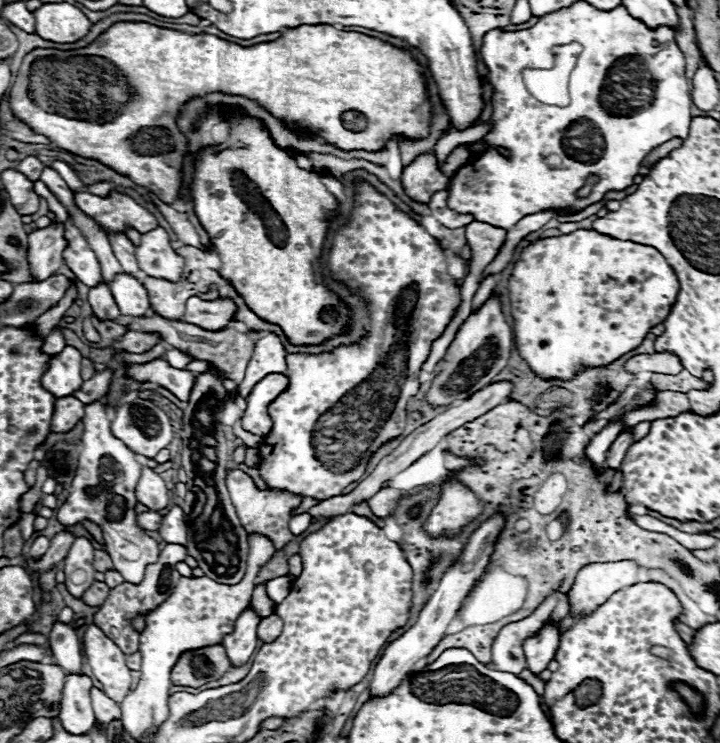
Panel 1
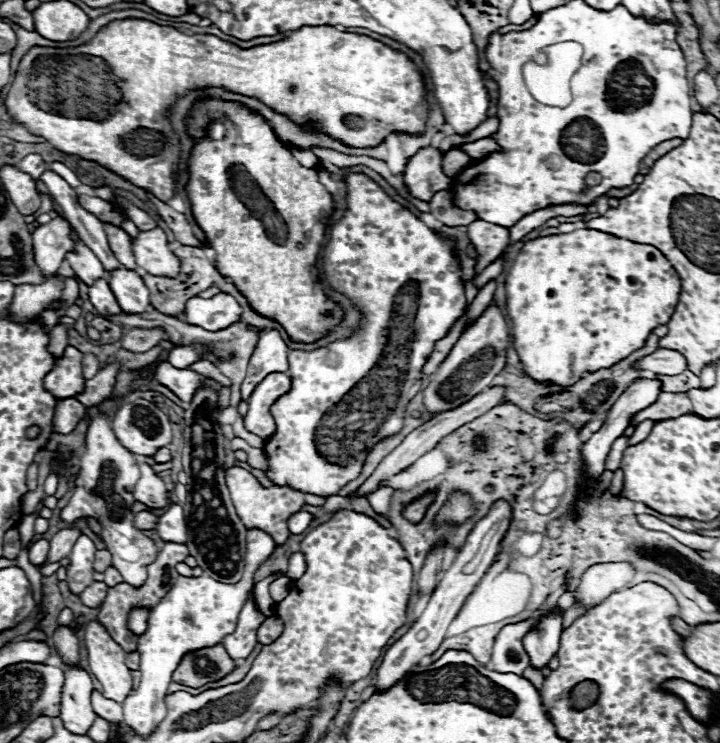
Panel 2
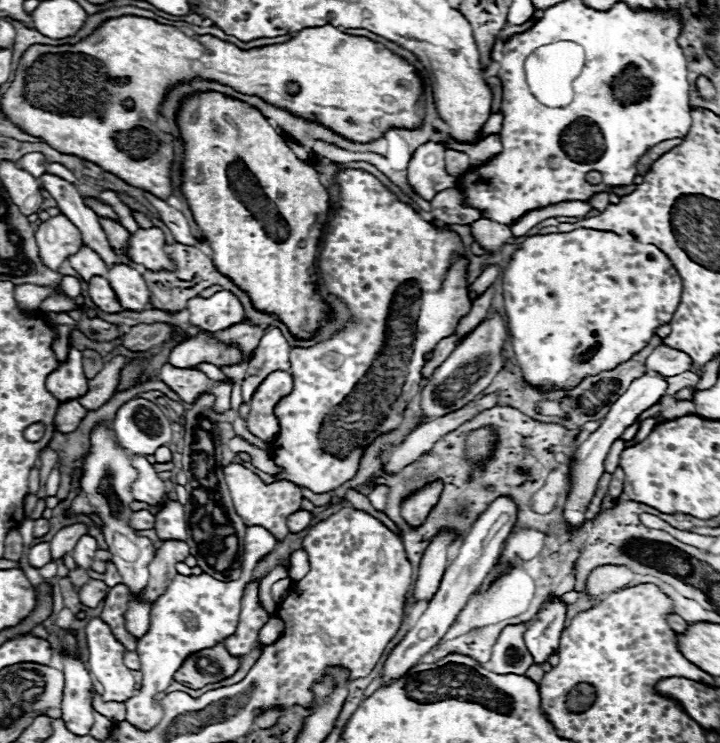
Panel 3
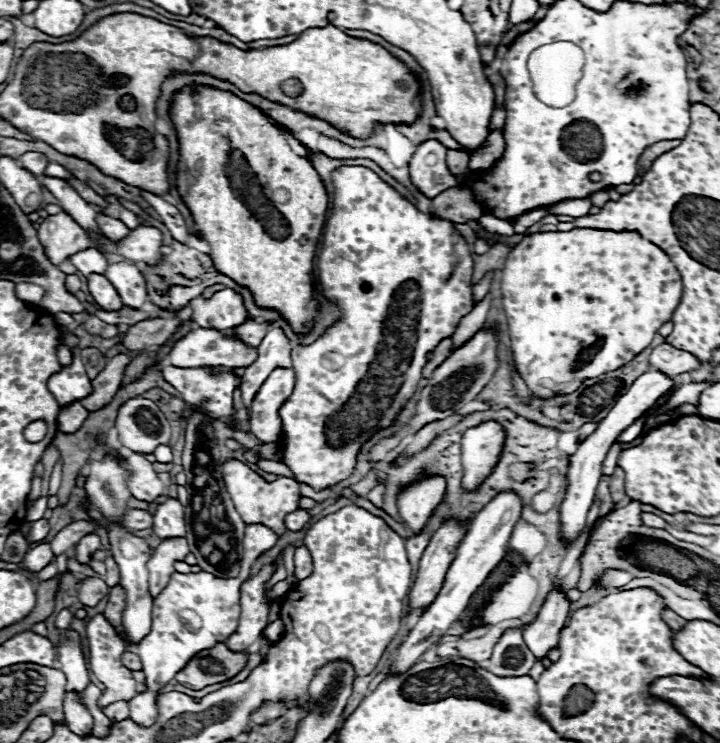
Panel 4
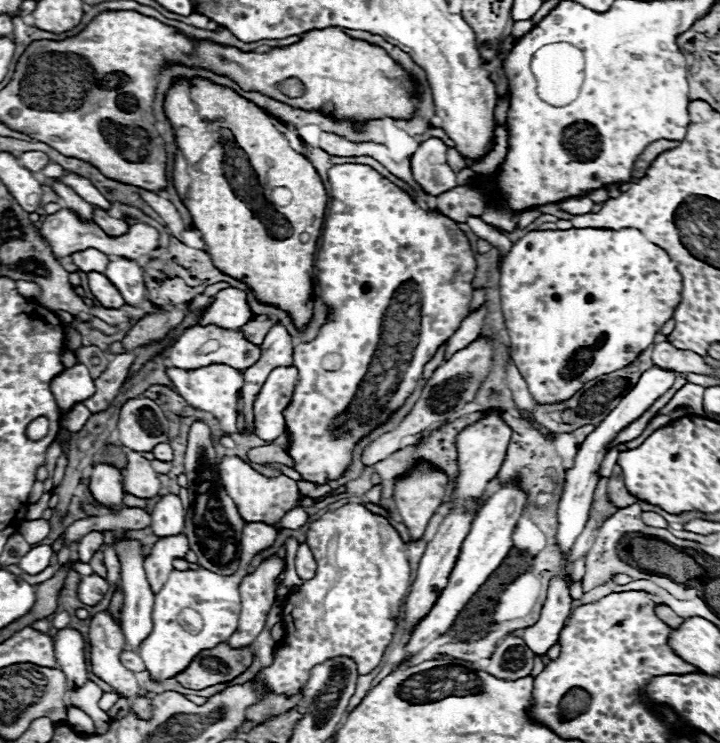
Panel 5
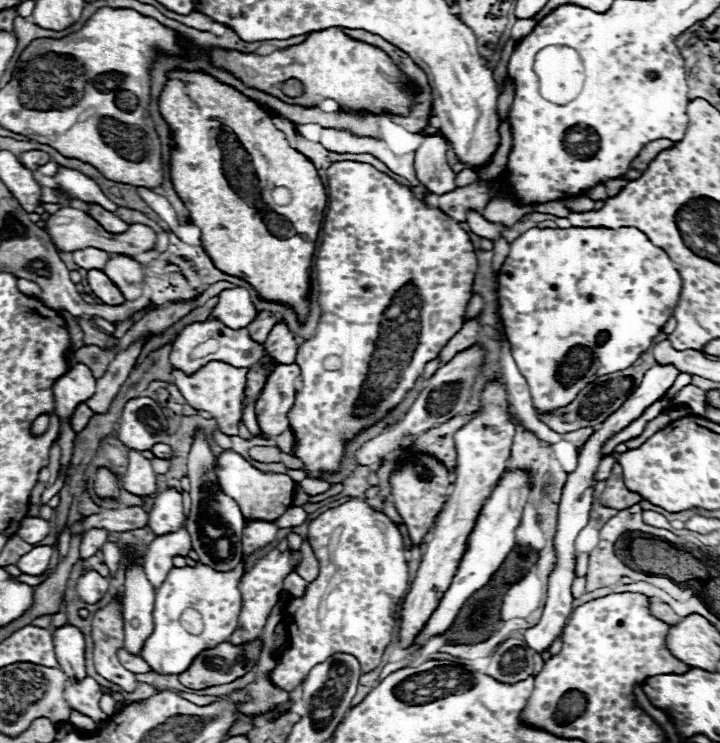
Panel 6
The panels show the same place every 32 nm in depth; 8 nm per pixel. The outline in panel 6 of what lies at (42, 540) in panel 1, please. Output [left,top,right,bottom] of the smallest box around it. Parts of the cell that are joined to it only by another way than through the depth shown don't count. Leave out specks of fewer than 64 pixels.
[16,546,52,576]

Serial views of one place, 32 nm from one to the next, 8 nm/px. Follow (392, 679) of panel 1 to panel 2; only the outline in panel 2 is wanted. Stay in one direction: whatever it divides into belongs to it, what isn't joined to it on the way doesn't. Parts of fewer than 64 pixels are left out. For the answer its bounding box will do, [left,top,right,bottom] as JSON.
[374,500,512,692]

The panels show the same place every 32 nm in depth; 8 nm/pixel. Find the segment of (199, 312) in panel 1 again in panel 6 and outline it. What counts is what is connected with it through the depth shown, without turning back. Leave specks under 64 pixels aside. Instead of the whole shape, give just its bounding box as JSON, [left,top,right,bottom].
[208,288,256,328]

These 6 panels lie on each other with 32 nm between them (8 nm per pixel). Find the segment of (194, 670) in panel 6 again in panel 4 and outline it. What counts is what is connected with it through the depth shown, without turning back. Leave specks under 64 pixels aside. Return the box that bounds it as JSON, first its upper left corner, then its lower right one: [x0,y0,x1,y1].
[174,644,246,690]

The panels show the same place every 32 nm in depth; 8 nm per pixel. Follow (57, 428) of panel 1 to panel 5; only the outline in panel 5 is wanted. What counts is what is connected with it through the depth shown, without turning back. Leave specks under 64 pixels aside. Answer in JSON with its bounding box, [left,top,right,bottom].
[60,404,92,432]

